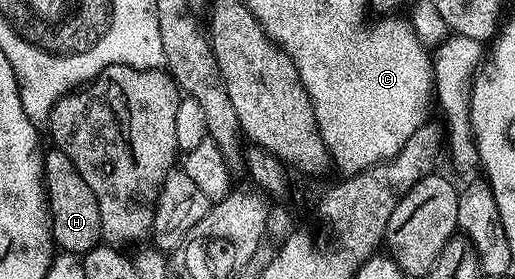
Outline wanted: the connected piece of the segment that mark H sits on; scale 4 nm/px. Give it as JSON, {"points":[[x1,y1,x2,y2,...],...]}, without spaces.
{"points":[[58,149,48,150,43,157,43,189,47,192,47,213,51,217,51,238,55,241,55,246,60,252,82,257,94,247,100,246,103,239,101,229,101,209,97,209,97,197,89,185,85,185,85,177,77,173,73,161,65,157]]}

